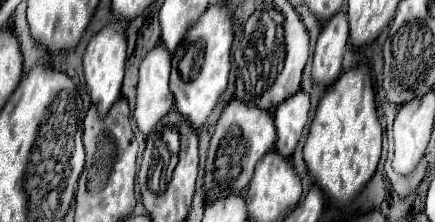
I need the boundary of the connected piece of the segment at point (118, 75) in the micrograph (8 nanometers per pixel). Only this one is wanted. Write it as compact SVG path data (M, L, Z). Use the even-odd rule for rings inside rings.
M120 24L104 26L92 40L84 52L84 78L90 88L90 96L100 116L106 116L110 106L120 98L120 88L124 80L124 64L126 64L126 36Z

